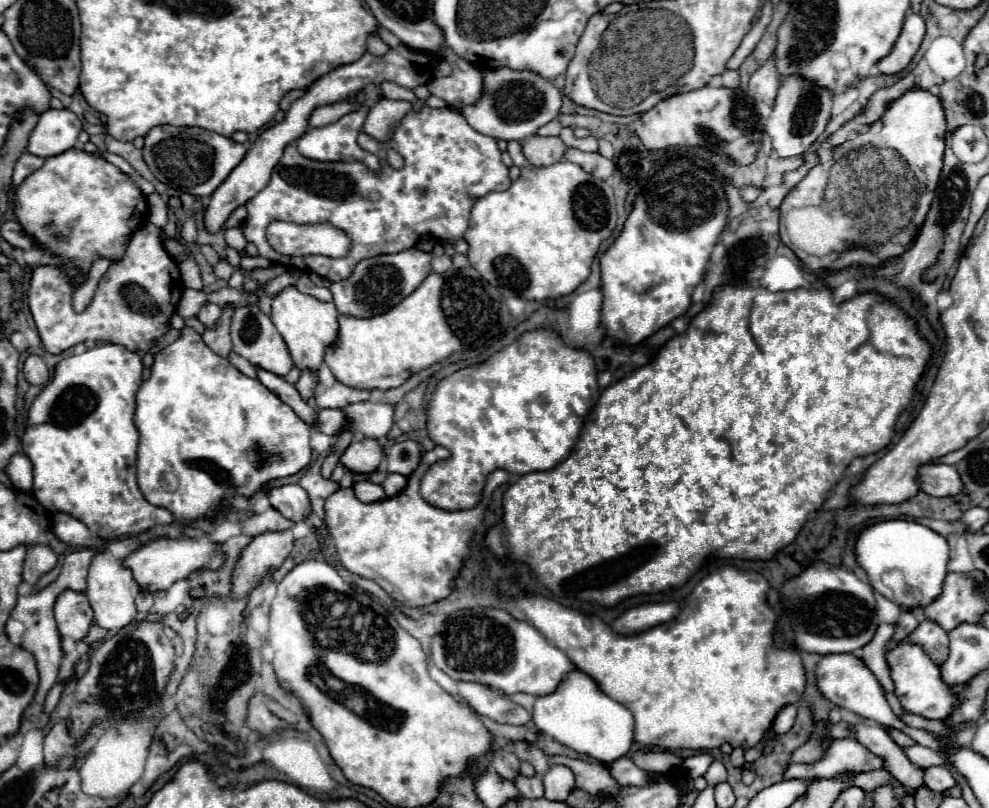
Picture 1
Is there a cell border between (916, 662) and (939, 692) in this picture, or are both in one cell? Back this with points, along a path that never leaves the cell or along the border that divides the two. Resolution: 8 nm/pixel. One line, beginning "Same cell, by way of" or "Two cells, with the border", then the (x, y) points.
Same cell, by way of (924, 678)

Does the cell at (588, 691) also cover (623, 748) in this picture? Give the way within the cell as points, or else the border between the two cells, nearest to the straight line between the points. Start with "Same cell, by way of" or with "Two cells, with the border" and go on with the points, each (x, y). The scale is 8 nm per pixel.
Same cell, by way of (607, 719)

